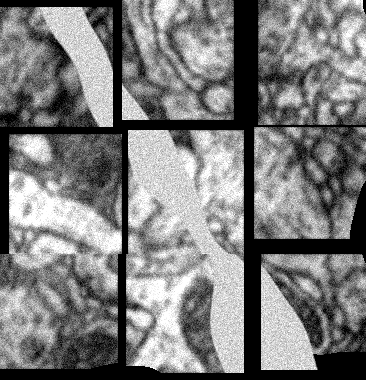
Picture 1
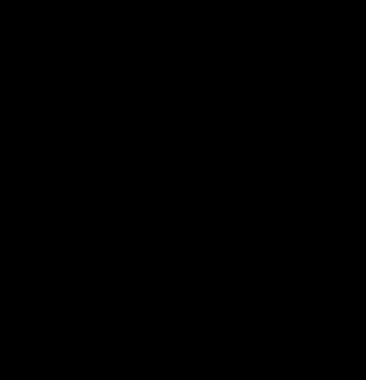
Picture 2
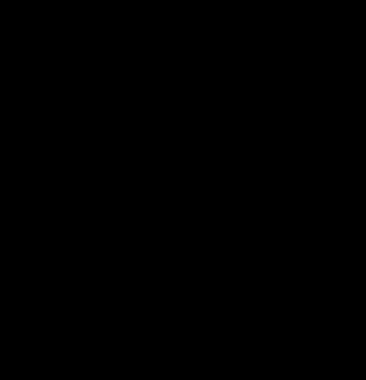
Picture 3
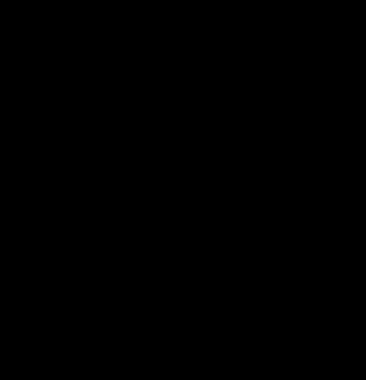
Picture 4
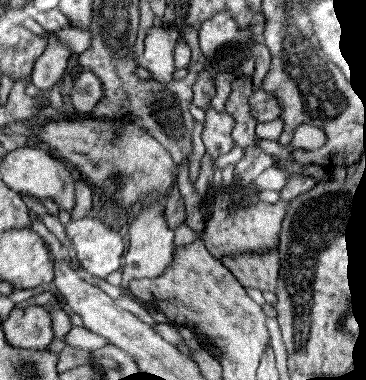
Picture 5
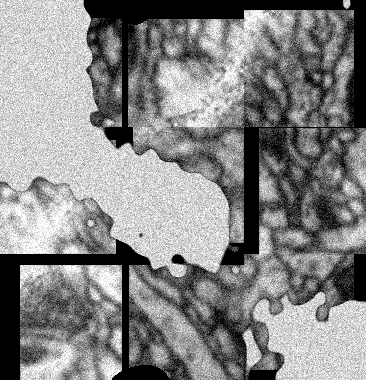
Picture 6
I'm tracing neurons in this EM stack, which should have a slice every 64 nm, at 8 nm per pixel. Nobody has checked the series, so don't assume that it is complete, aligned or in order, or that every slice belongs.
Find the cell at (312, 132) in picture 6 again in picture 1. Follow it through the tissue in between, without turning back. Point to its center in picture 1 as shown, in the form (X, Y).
(221, 99)

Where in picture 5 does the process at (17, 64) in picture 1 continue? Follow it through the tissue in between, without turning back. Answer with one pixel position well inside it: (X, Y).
(14, 48)

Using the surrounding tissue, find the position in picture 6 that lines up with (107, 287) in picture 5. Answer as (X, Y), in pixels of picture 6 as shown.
(179, 300)

